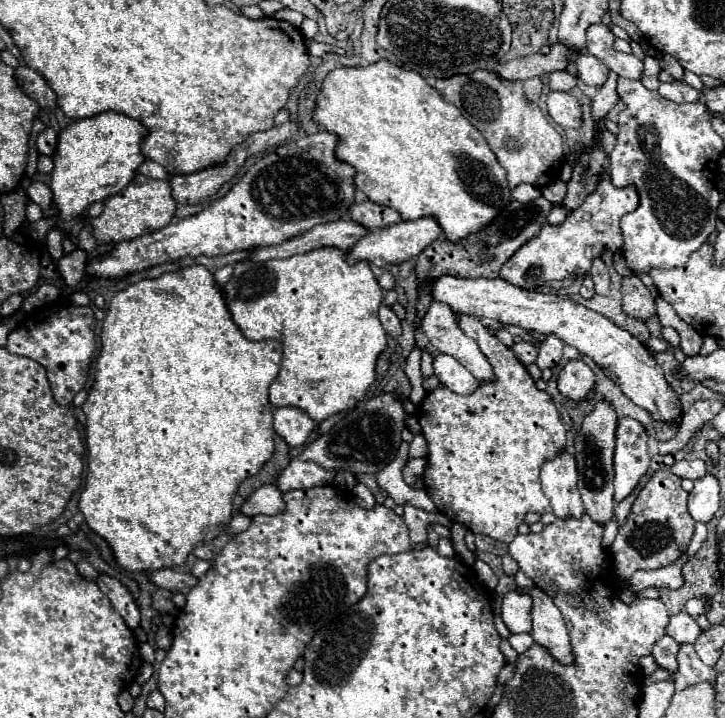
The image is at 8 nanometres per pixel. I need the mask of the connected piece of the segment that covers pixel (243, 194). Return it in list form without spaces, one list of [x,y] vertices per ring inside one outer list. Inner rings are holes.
[[[318,131],[314,135],[306,135],[302,139],[296,139],[292,143],[278,145],[272,153],[256,159],[256,163],[244,173],[244,177],[228,191],[226,197],[210,203],[204,211],[190,215],[186,219],[178,219],[168,223],[162,229],[144,233],[132,241],[120,241],[110,255],[98,257],[88,263],[86,271],[90,275],[98,277],[122,277],[132,271],[142,271],[146,267],[154,267],[170,261],[177,261],[183,257],[218,257],[232,251],[248,251],[254,247],[266,247],[266,245],[278,245],[292,237],[298,237],[312,229],[318,223],[330,223],[342,219],[350,205],[354,203],[354,167],[340,161],[334,153],[336,145],[340,143],[340,137],[328,131]]]

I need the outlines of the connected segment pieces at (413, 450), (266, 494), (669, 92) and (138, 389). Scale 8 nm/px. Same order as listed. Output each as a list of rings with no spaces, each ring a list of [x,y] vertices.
[[[422,434],[415,435],[412,442],[409,444],[409,459],[425,457],[427,453],[427,442],[424,439],[424,436]]]
[[[262,485],[260,489],[256,489],[256,493],[252,493],[244,505],[242,505],[242,513],[248,517],[254,515],[276,515],[282,513],[286,509],[286,503],[282,499],[282,491],[276,485]]]
[[[674,81],[674,83],[666,83],[666,85],[660,83],[658,93],[674,103],[696,103],[700,99],[700,91],[686,85],[684,81]]]
[[[192,265],[174,273],[164,273],[156,279],[142,279],[132,283],[124,291],[116,293],[102,325],[102,349],[96,359],[94,385],[86,403],[82,405],[86,413],[86,480],[78,499],[78,509],[84,515],[88,527],[106,539],[114,559],[126,571],[156,571],[162,567],[178,567],[186,563],[192,549],[216,539],[232,519],[232,499],[238,485],[256,475],[262,465],[274,453],[274,427],[272,427],[272,405],[268,401],[268,387],[276,379],[282,361],[280,341],[248,341],[236,323],[232,321],[224,295],[214,283],[214,277],[202,265]]]

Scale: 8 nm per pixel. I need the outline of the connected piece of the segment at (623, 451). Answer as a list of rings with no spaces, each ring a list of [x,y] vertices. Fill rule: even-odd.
[[[622,419],[616,429],[616,451],[614,451],[614,501],[626,499],[638,485],[640,477],[648,471],[646,429],[634,419]]]

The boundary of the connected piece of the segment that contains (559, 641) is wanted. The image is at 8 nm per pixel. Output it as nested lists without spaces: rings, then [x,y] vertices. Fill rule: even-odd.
[[[538,587],[532,589],[518,589],[520,593],[530,593],[534,599],[532,605],[532,637],[538,645],[550,651],[550,655],[562,663],[562,665],[572,665],[574,663],[574,653],[570,647],[570,637],[564,625],[564,619],[560,615],[560,609],[554,605],[554,601]]]

